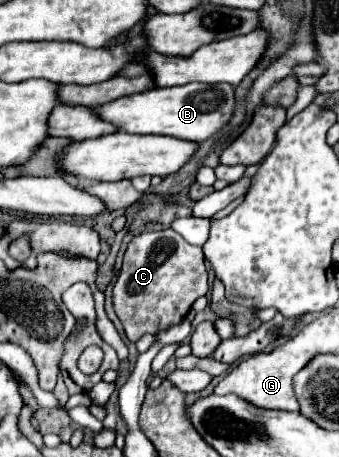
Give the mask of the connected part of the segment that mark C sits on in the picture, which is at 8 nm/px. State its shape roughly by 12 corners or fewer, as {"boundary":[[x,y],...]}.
{"boundary":[[174,230],[126,248],[114,310],[130,342],[180,324],[208,292]]}

